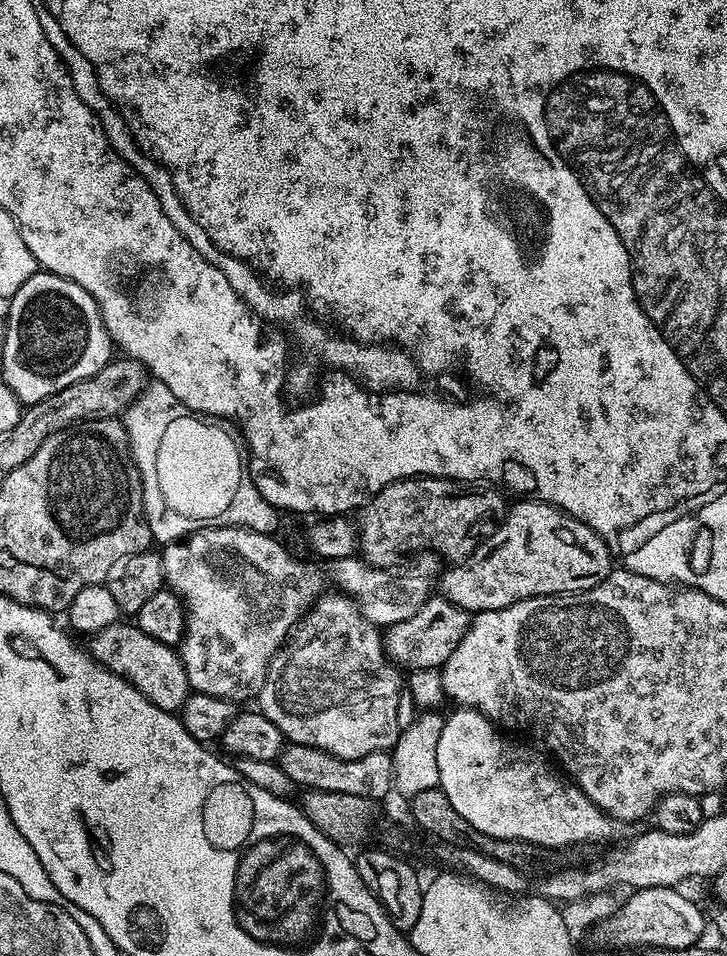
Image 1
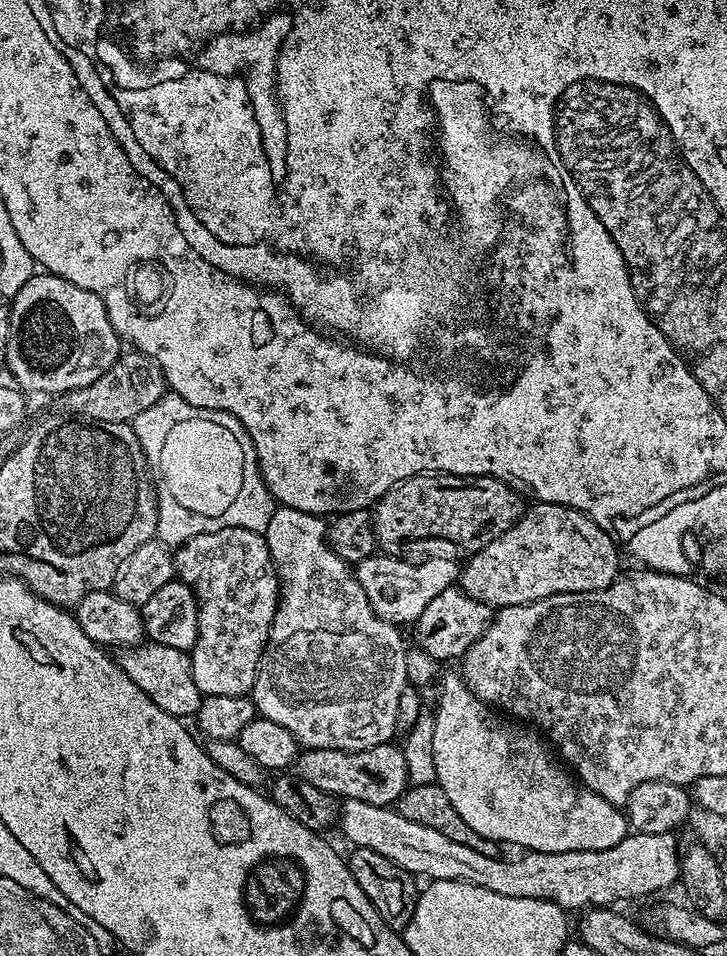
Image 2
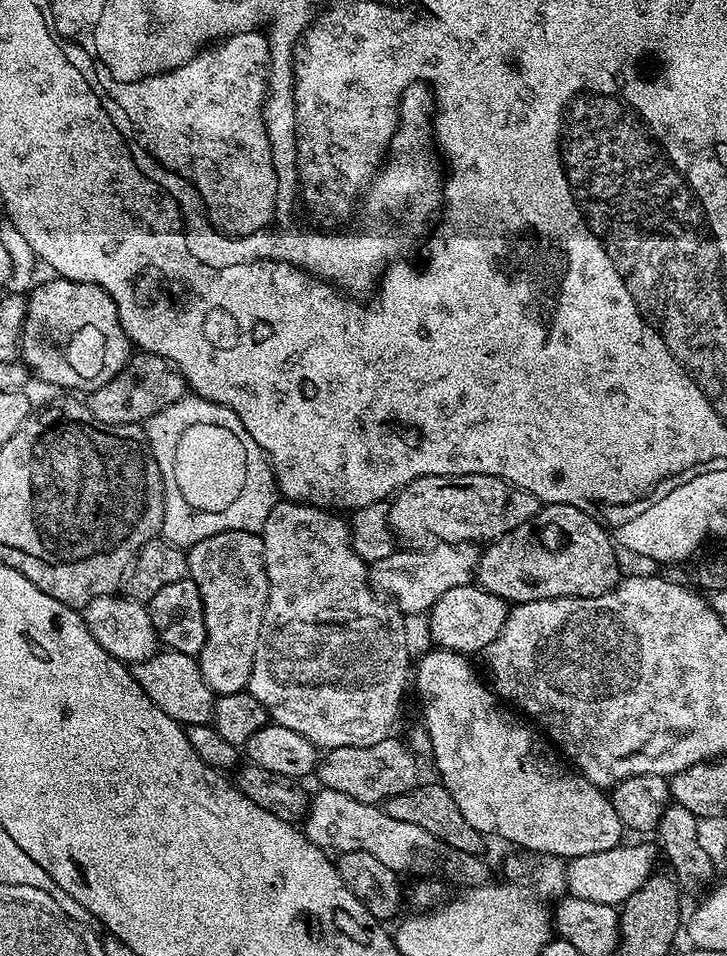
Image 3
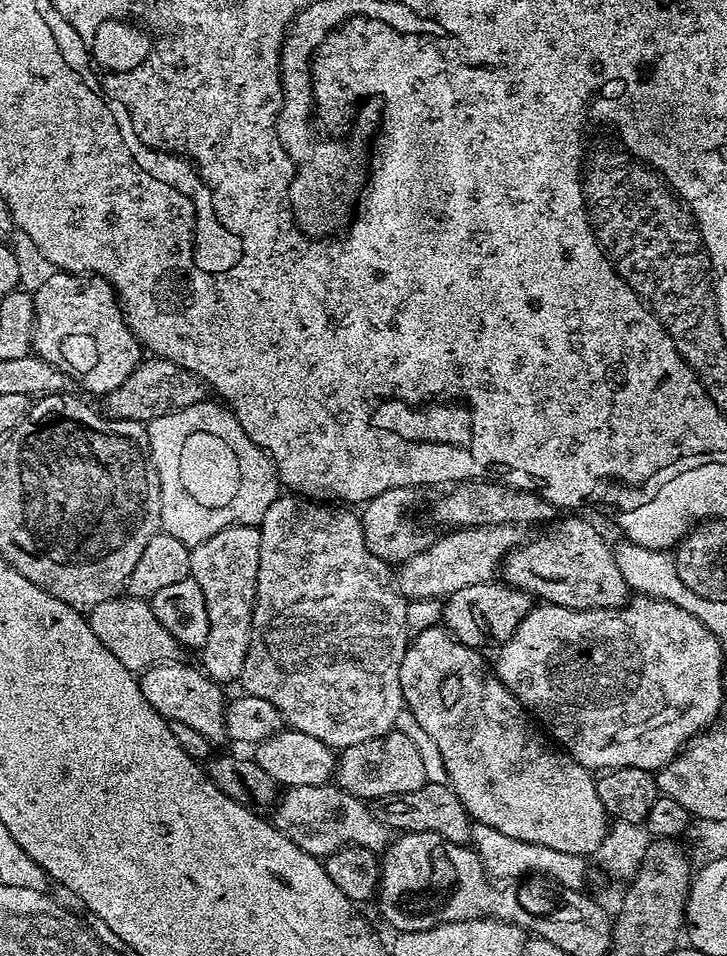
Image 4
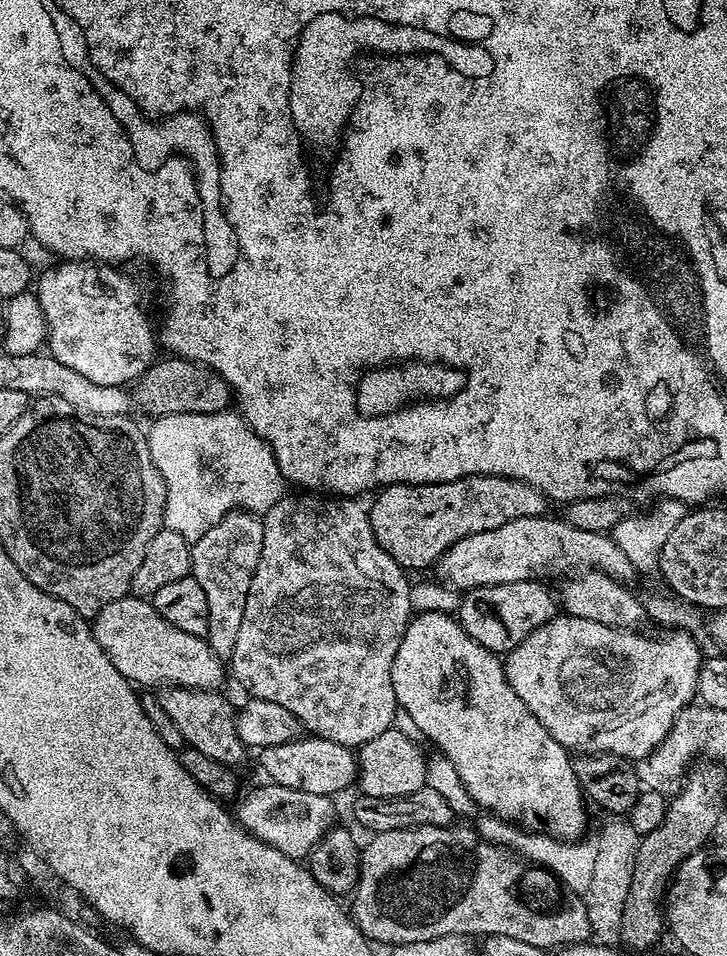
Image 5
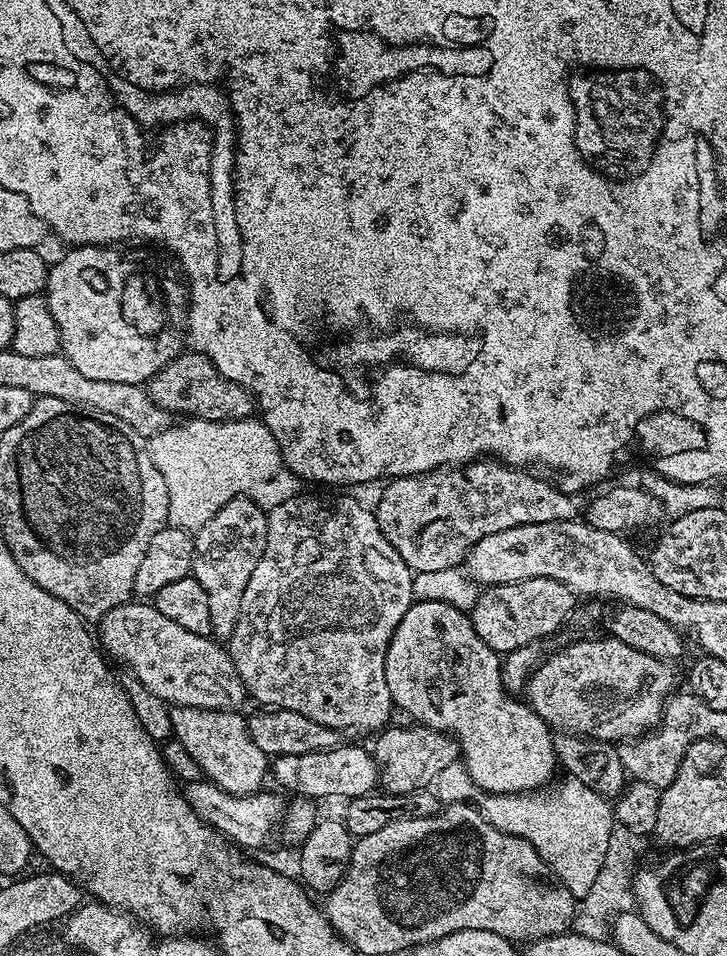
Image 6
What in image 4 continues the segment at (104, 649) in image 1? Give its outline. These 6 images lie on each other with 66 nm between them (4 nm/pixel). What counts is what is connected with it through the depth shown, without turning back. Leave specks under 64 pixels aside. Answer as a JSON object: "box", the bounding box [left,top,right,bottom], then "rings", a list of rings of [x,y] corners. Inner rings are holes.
{"box":[139,659,225,742],"rings":[[[175,659],[152,664],[139,673],[140,689],[142,694],[146,694],[146,702],[150,702],[150,706],[154,706],[154,710],[158,710],[165,720],[182,722],[213,742],[223,741],[225,689],[199,667],[191,668],[188,664],[180,663],[179,659]]]}

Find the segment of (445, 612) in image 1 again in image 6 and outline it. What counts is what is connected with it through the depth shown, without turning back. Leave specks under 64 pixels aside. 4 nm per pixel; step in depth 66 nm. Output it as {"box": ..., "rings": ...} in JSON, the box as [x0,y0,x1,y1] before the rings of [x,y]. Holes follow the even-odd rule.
{"box":[470,578,578,654],"rings":[[[530,578],[522,582],[485,587],[474,602],[470,615],[478,638],[482,638],[482,642],[486,642],[486,646],[490,646],[495,652],[507,654],[527,644],[543,641],[545,639],[543,636],[554,635],[567,620],[569,623],[570,617],[575,613],[577,607],[578,597],[576,593],[568,589],[567,584],[558,582],[554,578]]]}

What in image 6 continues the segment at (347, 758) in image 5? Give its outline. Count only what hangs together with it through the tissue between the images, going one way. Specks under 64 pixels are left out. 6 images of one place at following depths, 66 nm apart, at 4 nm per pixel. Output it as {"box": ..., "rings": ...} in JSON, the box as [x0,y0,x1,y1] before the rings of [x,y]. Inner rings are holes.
{"box":[270,743,378,801],"rings":[[[341,743],[338,748],[311,752],[310,754],[286,754],[275,757],[270,764],[270,772],[285,788],[288,794],[300,798],[311,798],[313,801],[328,800],[331,796],[367,796],[377,787],[378,769],[376,758],[371,751],[359,748],[356,744]]]}

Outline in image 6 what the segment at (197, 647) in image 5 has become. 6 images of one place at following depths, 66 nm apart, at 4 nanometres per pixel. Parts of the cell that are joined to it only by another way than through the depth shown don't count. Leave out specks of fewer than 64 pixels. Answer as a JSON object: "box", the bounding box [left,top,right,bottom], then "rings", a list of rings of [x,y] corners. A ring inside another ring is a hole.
{"box":[98,602,241,710],"rings":[[[129,602],[122,606],[114,606],[110,614],[106,614],[98,622],[98,644],[101,649],[113,661],[128,667],[127,671],[146,686],[159,700],[163,700],[169,706],[194,706],[195,708],[209,708],[210,710],[232,710],[236,705],[236,688],[241,687],[240,675],[232,661],[232,655],[228,653],[223,643],[217,642],[212,636],[202,634],[190,634],[178,622],[166,618],[156,609],[152,602]]]}

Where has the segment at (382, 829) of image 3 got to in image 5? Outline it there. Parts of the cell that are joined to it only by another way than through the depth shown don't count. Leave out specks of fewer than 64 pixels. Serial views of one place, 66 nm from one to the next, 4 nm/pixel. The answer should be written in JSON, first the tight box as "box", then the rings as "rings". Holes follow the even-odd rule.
{"box":[234,782,337,861],"rings":[[[264,782],[261,788],[256,788],[253,792],[248,792],[244,797],[242,796],[239,797],[239,800],[241,799],[240,805],[234,808],[236,821],[243,828],[247,828],[252,835],[257,836],[264,844],[282,850],[291,860],[303,861],[311,852],[312,847],[337,823],[336,808],[332,805],[334,800],[331,796],[310,794],[301,788],[291,788],[290,786],[282,786],[271,782]]]}

